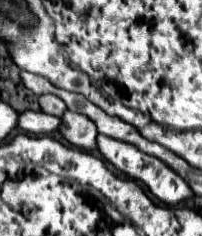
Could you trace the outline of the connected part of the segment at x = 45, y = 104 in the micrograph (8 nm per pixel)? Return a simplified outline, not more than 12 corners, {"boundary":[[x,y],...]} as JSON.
{"boundary":[[54,94],[40,96],[46,114],[62,116],[68,108]]}

